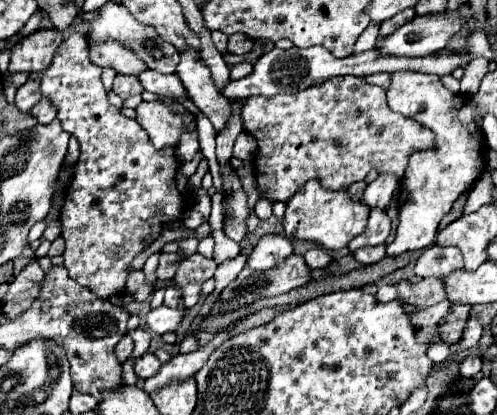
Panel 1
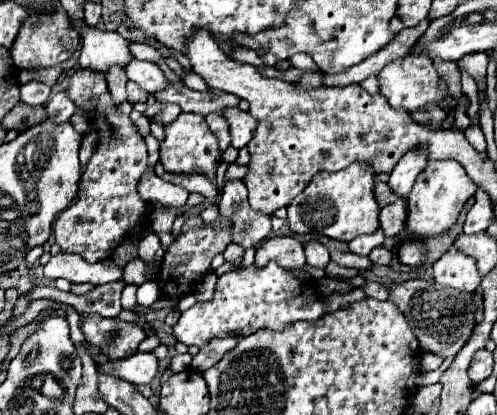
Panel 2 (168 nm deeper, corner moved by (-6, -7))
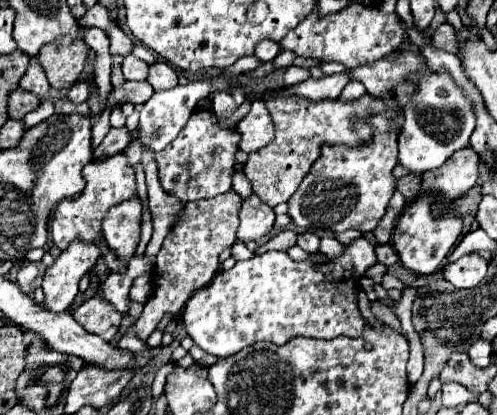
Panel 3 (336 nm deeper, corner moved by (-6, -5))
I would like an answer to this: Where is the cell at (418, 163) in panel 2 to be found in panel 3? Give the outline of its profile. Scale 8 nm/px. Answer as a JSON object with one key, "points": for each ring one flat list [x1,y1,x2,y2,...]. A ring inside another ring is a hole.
{"points":[[433,73,423,77,417,85,415,97,405,105,403,113,405,125,399,133,399,163,411,175,437,169,443,161,447,161,447,157,469,145,469,137,475,127,471,101,461,93,461,89,447,73]]}

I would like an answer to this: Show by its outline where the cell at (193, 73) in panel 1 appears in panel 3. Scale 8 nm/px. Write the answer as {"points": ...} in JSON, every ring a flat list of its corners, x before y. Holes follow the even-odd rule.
{"points":[[253,99,249,113,237,123,235,131,241,135,239,149,245,153,261,149,271,141,271,137,275,137,273,121,261,99]]}

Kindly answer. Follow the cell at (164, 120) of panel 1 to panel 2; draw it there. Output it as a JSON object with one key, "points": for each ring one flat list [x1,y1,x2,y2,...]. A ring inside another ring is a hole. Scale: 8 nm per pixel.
{"points":[[181,113,171,125,165,127,165,131,167,131,167,137,159,149,161,165,165,171,185,173,185,175,201,173,207,179,215,179,217,165,221,163,221,149,219,149,219,139,211,133,203,115]]}

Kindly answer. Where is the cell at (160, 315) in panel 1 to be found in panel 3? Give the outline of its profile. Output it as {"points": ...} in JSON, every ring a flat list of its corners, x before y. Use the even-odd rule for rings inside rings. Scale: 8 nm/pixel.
{"points":[[361,237,341,257,323,259,321,263,297,263,283,251,267,251,247,261,237,261,233,269,217,273,207,287,193,293,187,301,183,309,187,335,195,345,215,357,235,355,239,349,257,341,283,345,293,337,359,337,365,321,357,307,357,281,365,275,367,267,377,263,373,249]]}

